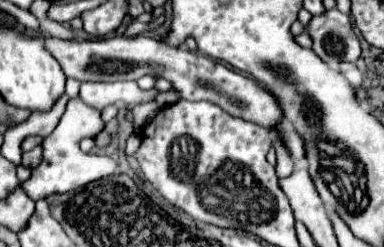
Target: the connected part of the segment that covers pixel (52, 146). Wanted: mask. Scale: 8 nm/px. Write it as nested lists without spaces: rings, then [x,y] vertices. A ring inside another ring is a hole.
[[[79,97],[68,101],[67,111],[63,113],[59,125],[55,127],[55,131],[53,131],[49,137],[43,139],[43,161],[31,171],[31,177],[29,177],[25,183],[21,183],[21,189],[23,189],[33,201],[47,199],[49,195],[55,195],[55,193],[67,193],[67,191],[71,191],[71,189],[83,187],[85,183],[89,183],[89,181],[93,181],[93,179],[101,179],[101,177],[105,177],[105,175],[117,173],[117,163],[115,163],[115,159],[103,157],[103,155],[93,155],[93,153],[83,153],[83,151],[79,149],[79,145],[69,139],[69,125],[77,125],[77,123],[95,125],[95,123],[99,123],[99,117],[101,117],[99,111],[87,106]]]

